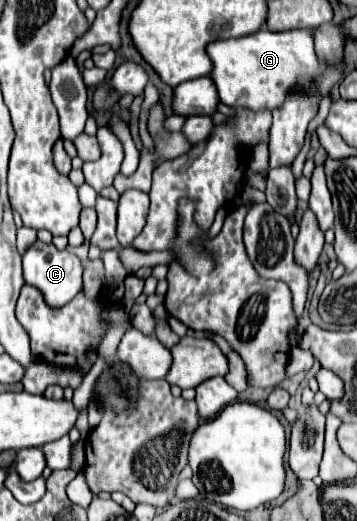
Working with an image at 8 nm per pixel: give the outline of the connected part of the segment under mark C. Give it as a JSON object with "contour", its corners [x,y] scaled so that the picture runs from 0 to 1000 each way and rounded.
{"contour":[[[101,463],[84,470],[62,489],[62,516],[73,543],[106,551],[146,589],[179,585],[179,578],[196,578],[230,555],[232,512],[224,497],[185,480],[157,478],[146,466]]]}

